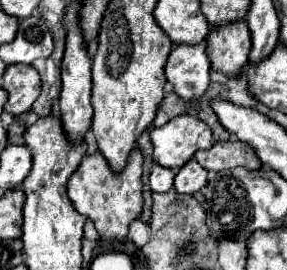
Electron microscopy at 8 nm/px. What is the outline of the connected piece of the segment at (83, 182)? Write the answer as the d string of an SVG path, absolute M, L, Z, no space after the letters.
M135 147L127 159L123 171L113 171L107 159L97 151L93 155L85 155L79 169L69 179L69 199L73 201L75 209L89 217L101 239L123 239L127 235L129 223L141 215L143 197L141 197L141 173L143 173L143 153Z

